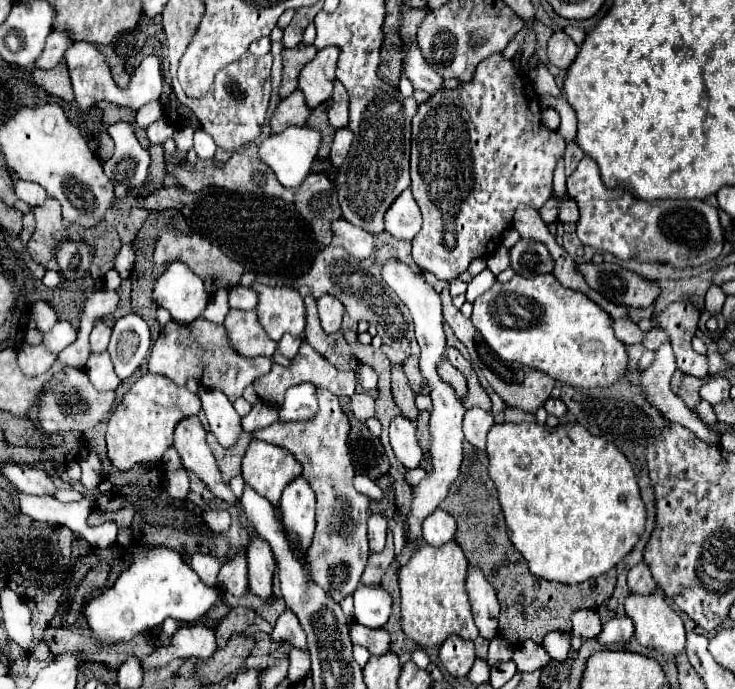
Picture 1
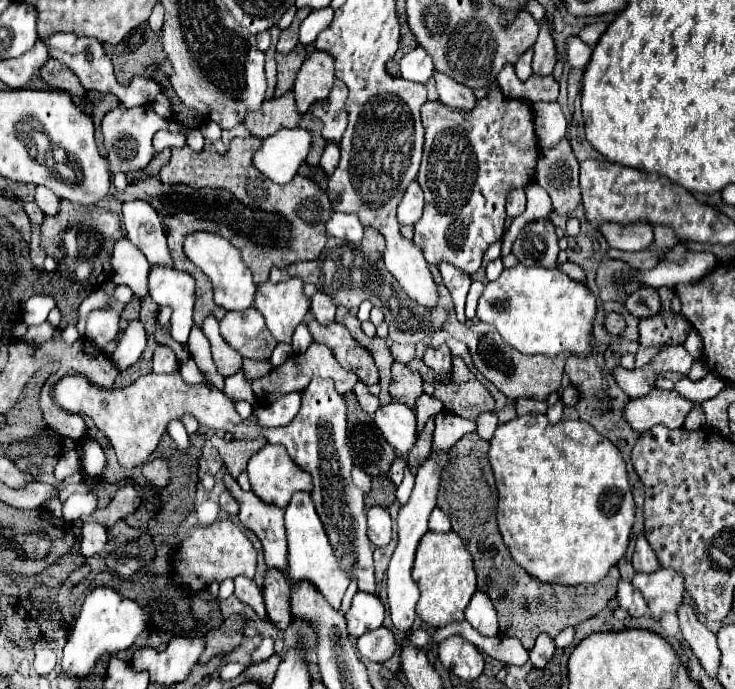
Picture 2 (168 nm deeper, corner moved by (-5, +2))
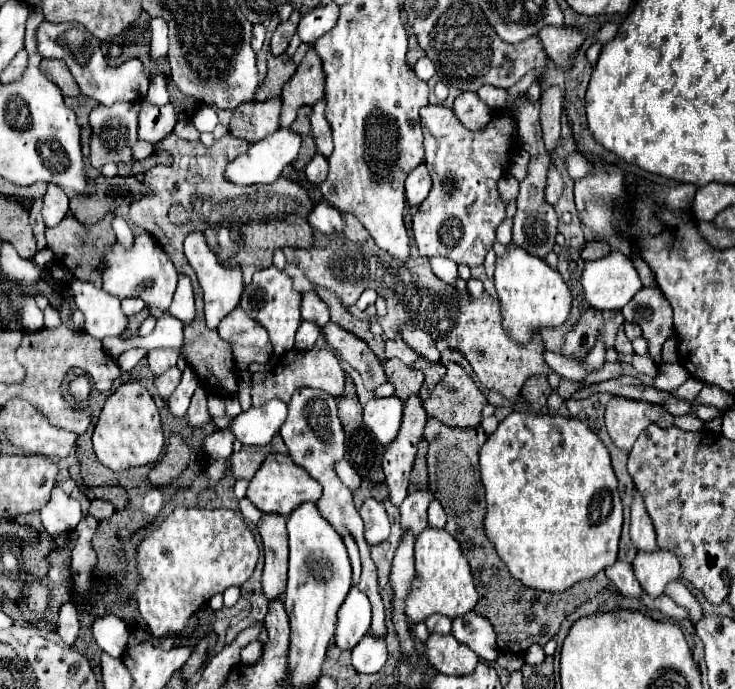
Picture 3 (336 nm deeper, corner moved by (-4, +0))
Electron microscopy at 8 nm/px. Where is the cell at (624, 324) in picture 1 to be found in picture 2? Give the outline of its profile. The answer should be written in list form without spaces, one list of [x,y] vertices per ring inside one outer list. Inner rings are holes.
[[[609,312],[609,316],[605,316],[605,326],[607,326],[607,330],[609,330],[611,334],[621,336],[627,324],[625,324],[625,320],[623,320],[621,314],[617,314],[617,312]]]

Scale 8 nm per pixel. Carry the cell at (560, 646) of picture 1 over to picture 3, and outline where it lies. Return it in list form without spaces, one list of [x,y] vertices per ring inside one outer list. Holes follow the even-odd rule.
[[[532,644],[526,652],[524,652],[524,660],[526,660],[526,664],[542,664],[544,662],[544,652],[542,652],[542,646],[538,646],[538,644]]]

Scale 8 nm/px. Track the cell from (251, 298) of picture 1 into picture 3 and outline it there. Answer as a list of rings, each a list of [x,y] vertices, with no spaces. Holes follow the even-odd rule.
[[[192,232],[188,234],[188,238],[184,240],[184,254],[190,262],[190,266],[196,270],[200,286],[204,290],[204,318],[206,318],[206,326],[208,328],[216,328],[220,324],[220,320],[232,312],[238,302],[240,302],[240,294],[244,290],[244,282],[242,282],[242,274],[238,268],[228,268],[224,264],[218,264],[216,254],[208,248],[206,238],[202,232]]]

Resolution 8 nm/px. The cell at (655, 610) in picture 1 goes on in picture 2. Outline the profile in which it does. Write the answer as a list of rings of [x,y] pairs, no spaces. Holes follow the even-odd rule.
[[[659,568],[653,574],[635,574],[631,580],[647,602],[653,620],[661,620],[665,614],[677,614],[683,602],[683,576],[667,568]]]

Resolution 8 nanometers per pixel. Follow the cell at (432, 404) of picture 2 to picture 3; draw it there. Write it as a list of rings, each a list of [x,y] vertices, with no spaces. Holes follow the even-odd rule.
[[[410,394],[410,398],[404,402],[402,426],[398,430],[398,436],[384,448],[382,454],[382,470],[386,474],[386,486],[390,492],[388,498],[394,506],[400,506],[408,494],[410,470],[424,426],[426,410],[422,410],[420,398]]]

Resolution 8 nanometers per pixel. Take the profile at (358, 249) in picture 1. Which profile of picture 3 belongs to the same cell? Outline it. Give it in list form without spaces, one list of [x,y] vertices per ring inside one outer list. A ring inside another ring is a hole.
[[[324,202],[316,204],[316,208],[306,216],[306,220],[310,222],[312,228],[320,230],[320,232],[340,232],[342,230],[342,218],[340,218],[340,212]]]

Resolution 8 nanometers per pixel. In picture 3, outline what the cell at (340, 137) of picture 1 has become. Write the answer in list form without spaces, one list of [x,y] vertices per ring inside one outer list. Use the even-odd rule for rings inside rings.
[[[314,154],[314,158],[308,162],[308,166],[304,168],[306,172],[306,180],[312,182],[312,184],[322,184],[326,180],[326,174],[328,174],[328,166],[326,166],[326,160],[320,156],[320,154]]]

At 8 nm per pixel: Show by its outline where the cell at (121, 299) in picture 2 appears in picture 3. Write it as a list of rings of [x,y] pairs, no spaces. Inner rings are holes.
[[[128,298],[128,300],[122,300],[122,310],[124,310],[124,314],[126,316],[134,316],[134,314],[138,314],[142,308],[146,308],[146,304],[138,298]]]

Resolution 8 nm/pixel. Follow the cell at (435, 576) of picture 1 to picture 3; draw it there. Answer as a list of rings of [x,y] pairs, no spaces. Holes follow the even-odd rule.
[[[426,528],[414,546],[414,582],[410,584],[410,592],[406,596],[406,616],[410,622],[422,622],[430,614],[444,614],[448,618],[462,616],[474,610],[478,602],[478,592],[474,588],[474,578],[464,558],[458,540],[446,530]]]

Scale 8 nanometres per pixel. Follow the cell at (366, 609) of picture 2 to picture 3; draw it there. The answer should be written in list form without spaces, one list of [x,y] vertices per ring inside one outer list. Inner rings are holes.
[[[352,586],[344,604],[338,610],[334,644],[340,650],[352,650],[368,632],[370,618],[372,618],[372,612],[370,612],[370,602],[366,594],[362,594],[356,586]]]

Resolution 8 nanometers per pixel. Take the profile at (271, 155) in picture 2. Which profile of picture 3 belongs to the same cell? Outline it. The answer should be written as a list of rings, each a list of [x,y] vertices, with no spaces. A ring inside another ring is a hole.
[[[280,128],[274,134],[270,134],[268,138],[252,144],[244,154],[240,154],[236,160],[232,160],[224,170],[226,180],[232,184],[238,184],[238,186],[272,184],[282,174],[282,170],[296,160],[298,150],[300,150],[300,136],[288,128]]]

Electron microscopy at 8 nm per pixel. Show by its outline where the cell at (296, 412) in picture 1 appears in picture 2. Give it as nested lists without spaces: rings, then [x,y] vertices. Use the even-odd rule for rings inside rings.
[[[291,392],[283,396],[283,400],[275,400],[275,404],[269,404],[265,408],[255,408],[257,422],[263,428],[277,428],[277,426],[287,426],[299,412],[301,408],[301,394]]]

